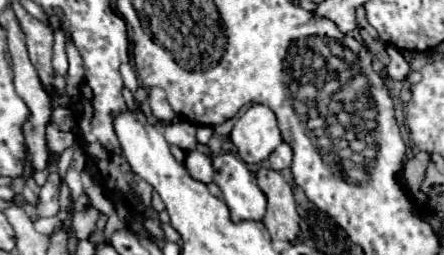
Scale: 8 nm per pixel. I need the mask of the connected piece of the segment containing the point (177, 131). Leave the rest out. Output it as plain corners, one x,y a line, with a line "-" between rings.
188,120
167,124
165,130
163,130
169,144
175,144
179,148
185,148
187,152
193,150
195,144
197,144
196,131
197,126

